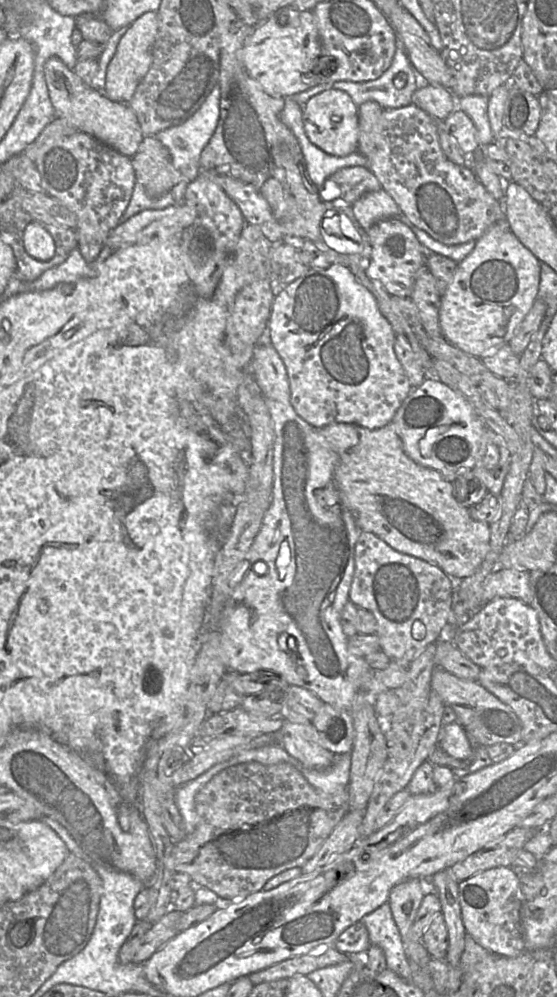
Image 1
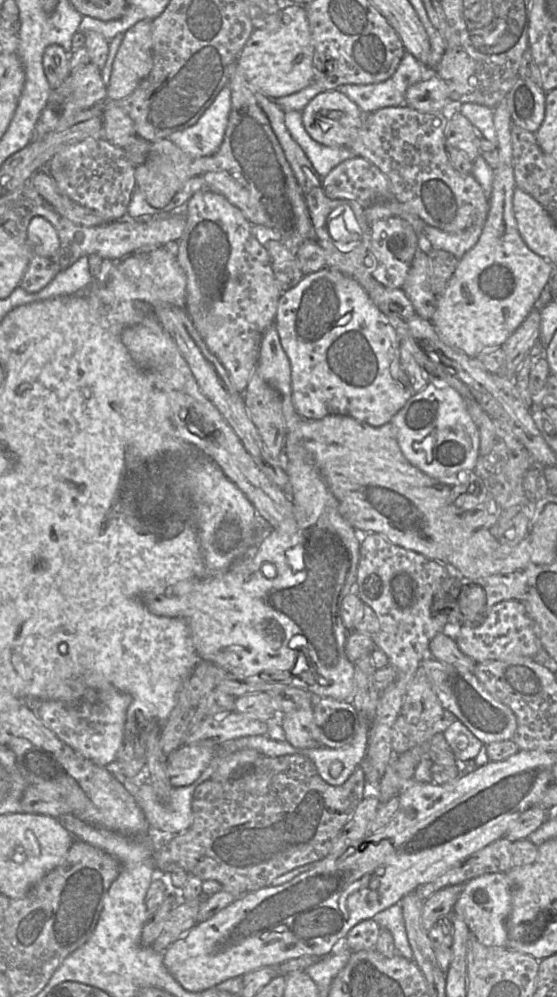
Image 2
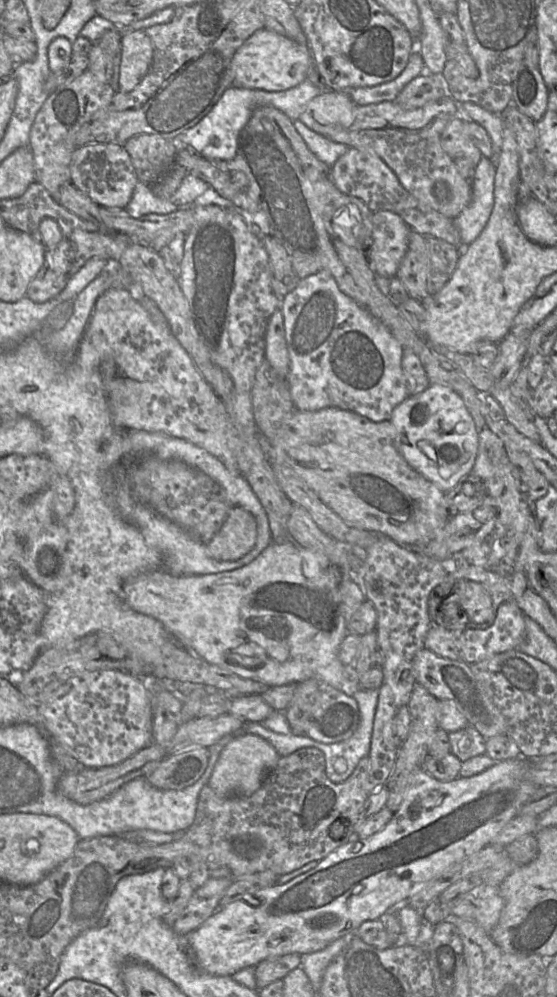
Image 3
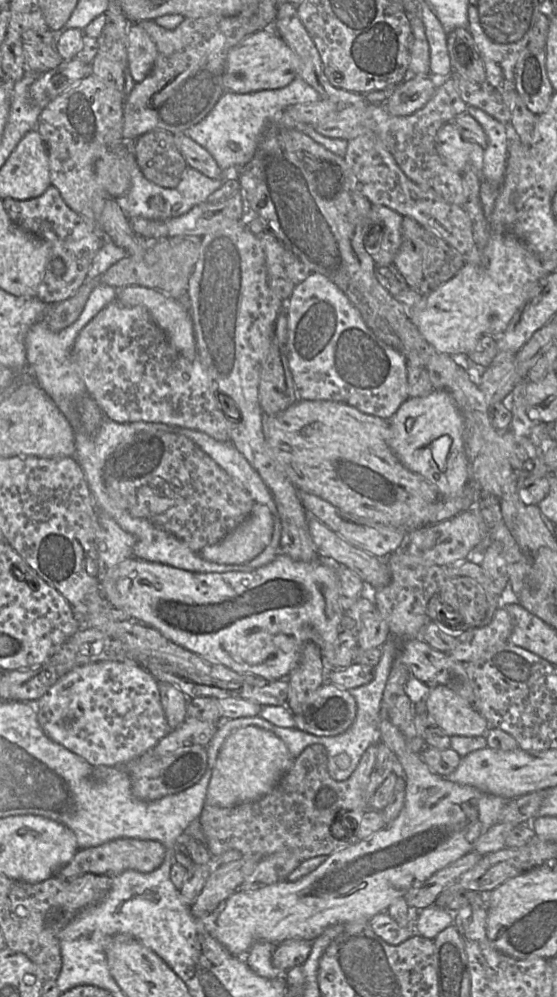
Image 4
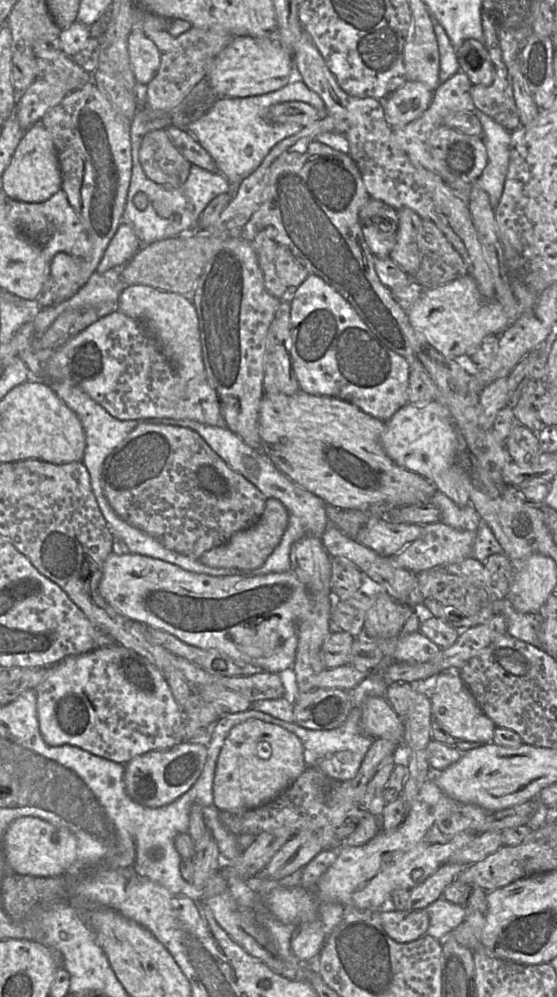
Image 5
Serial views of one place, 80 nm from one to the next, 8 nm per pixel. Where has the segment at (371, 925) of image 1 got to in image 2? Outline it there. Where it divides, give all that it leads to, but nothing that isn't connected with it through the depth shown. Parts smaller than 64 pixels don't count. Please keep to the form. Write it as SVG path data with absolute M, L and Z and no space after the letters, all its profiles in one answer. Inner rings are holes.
M395 904L377 913L373 917L373 920L381 929L386 929L391 933L396 953L408 960L413 960L413 954L409 945L400 904Z

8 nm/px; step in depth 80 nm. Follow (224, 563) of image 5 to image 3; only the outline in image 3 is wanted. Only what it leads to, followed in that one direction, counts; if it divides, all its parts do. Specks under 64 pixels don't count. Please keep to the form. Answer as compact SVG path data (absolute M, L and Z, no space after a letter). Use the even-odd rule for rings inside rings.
M231 509L220 530L207 544L209 555L220 561L234 561L252 550L257 540L257 523L249 512Z

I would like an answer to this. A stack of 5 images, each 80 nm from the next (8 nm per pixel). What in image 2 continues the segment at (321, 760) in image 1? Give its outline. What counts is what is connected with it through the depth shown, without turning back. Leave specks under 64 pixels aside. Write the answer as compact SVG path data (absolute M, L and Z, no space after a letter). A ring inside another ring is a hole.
M314 704L284 715L281 725L286 741L295 748L311 749L320 744L313 737Z

